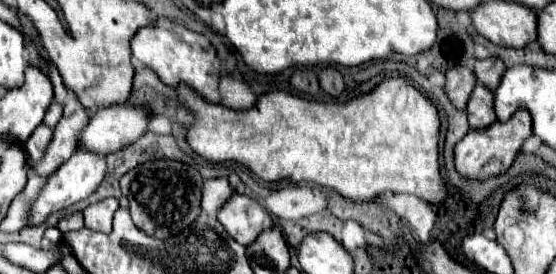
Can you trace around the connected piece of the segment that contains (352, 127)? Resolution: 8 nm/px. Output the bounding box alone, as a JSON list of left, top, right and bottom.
[176,79,446,203]

